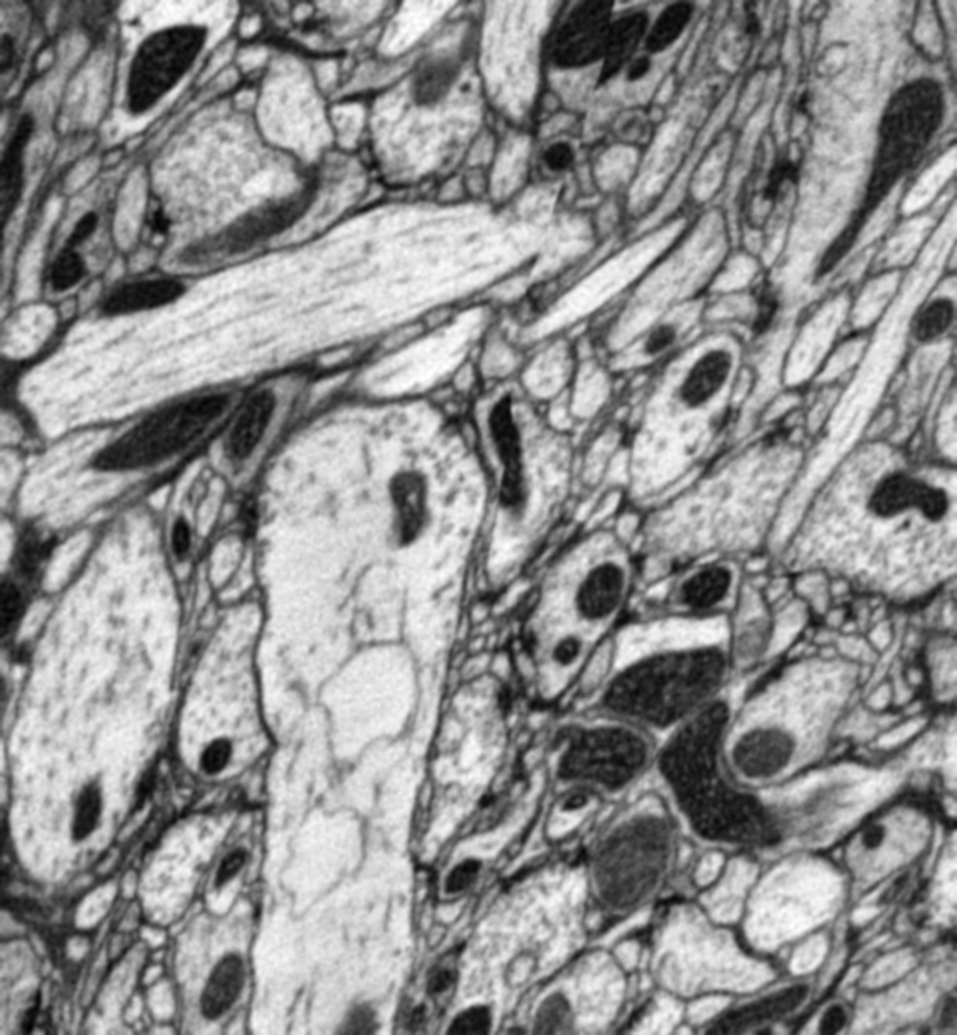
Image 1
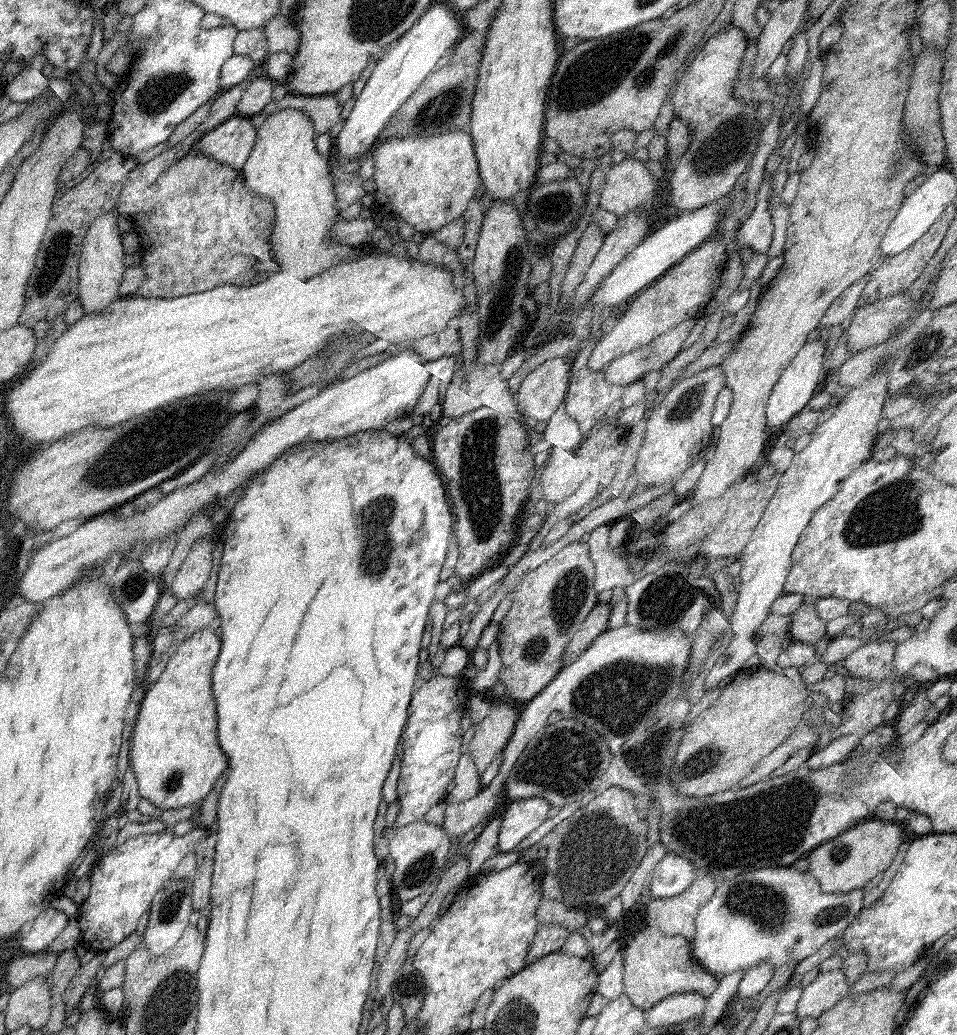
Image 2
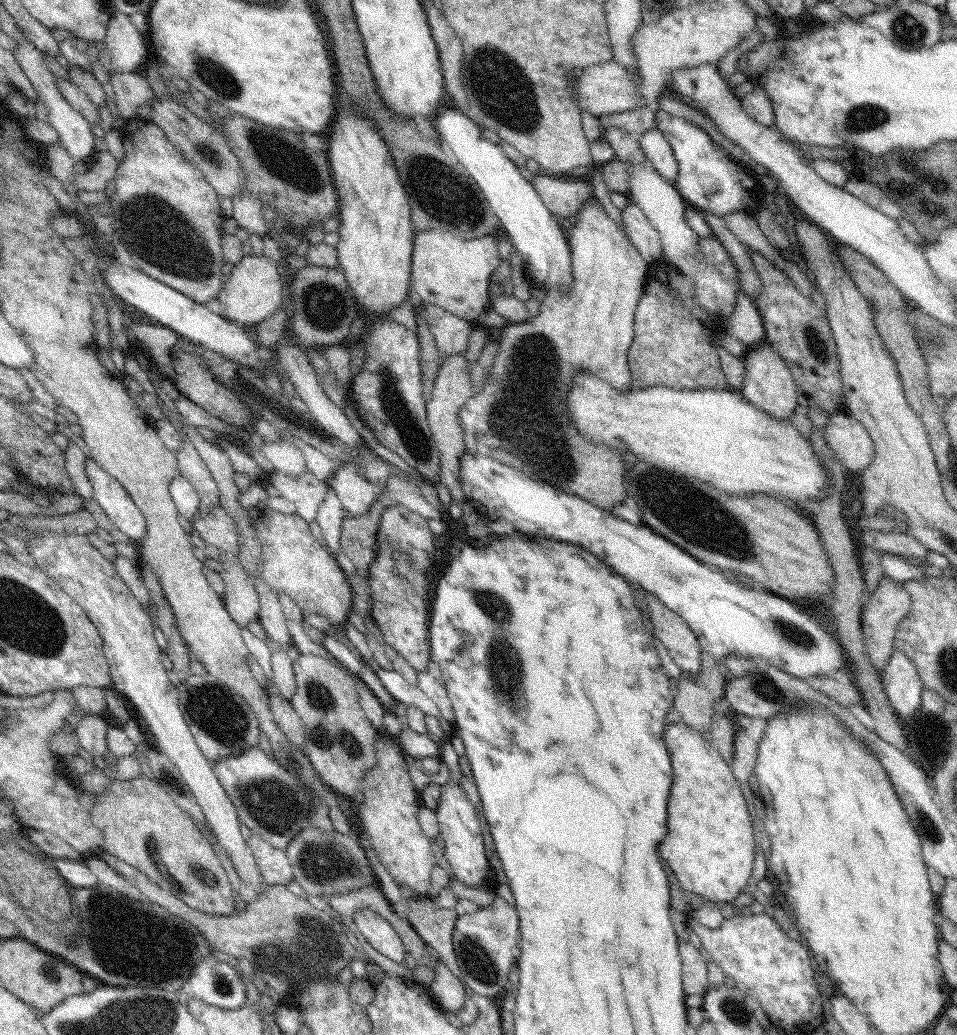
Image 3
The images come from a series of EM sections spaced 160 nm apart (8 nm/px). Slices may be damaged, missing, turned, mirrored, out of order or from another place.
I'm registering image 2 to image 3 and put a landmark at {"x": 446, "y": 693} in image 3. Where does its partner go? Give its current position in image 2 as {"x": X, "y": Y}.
{"x": 437, "y": 595}

